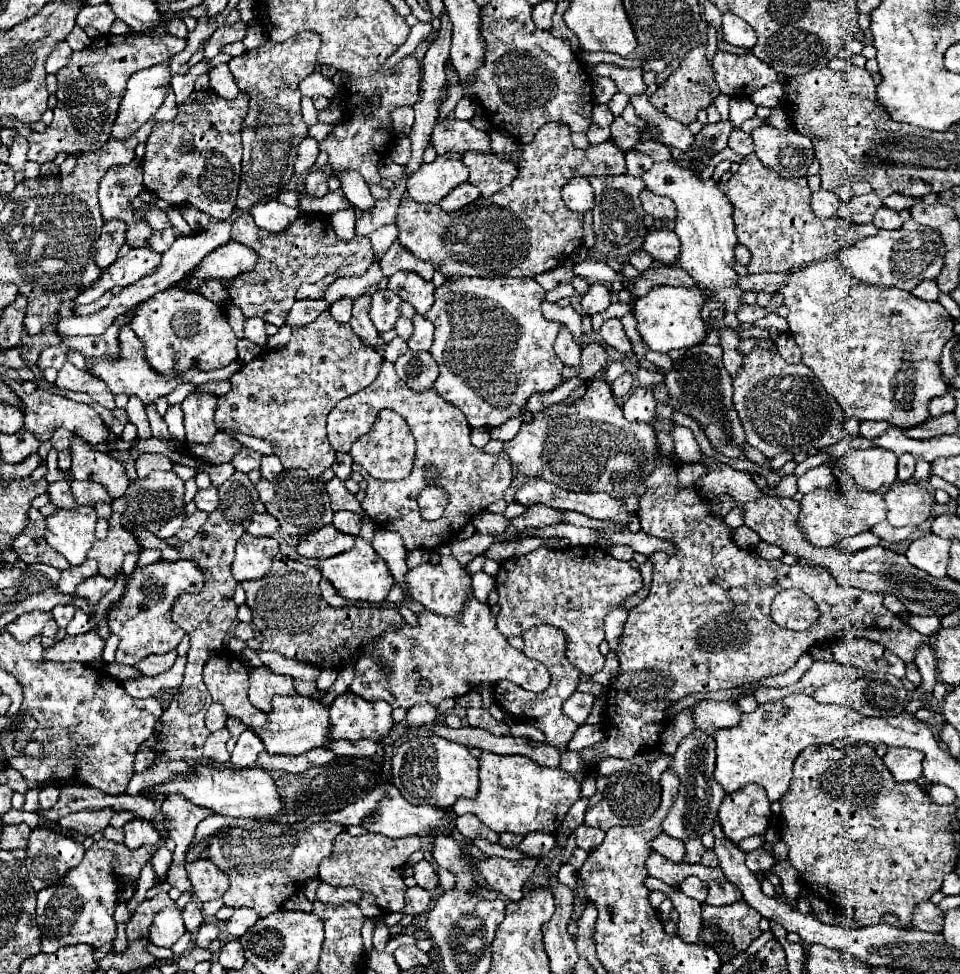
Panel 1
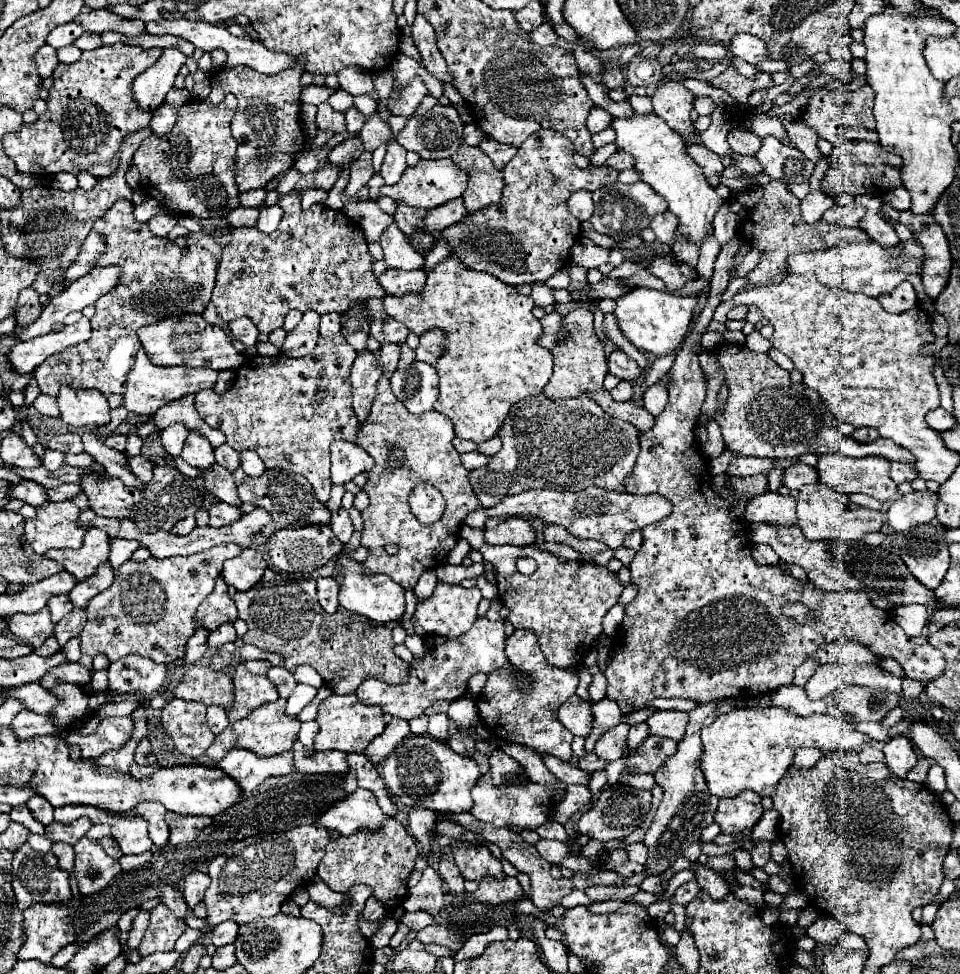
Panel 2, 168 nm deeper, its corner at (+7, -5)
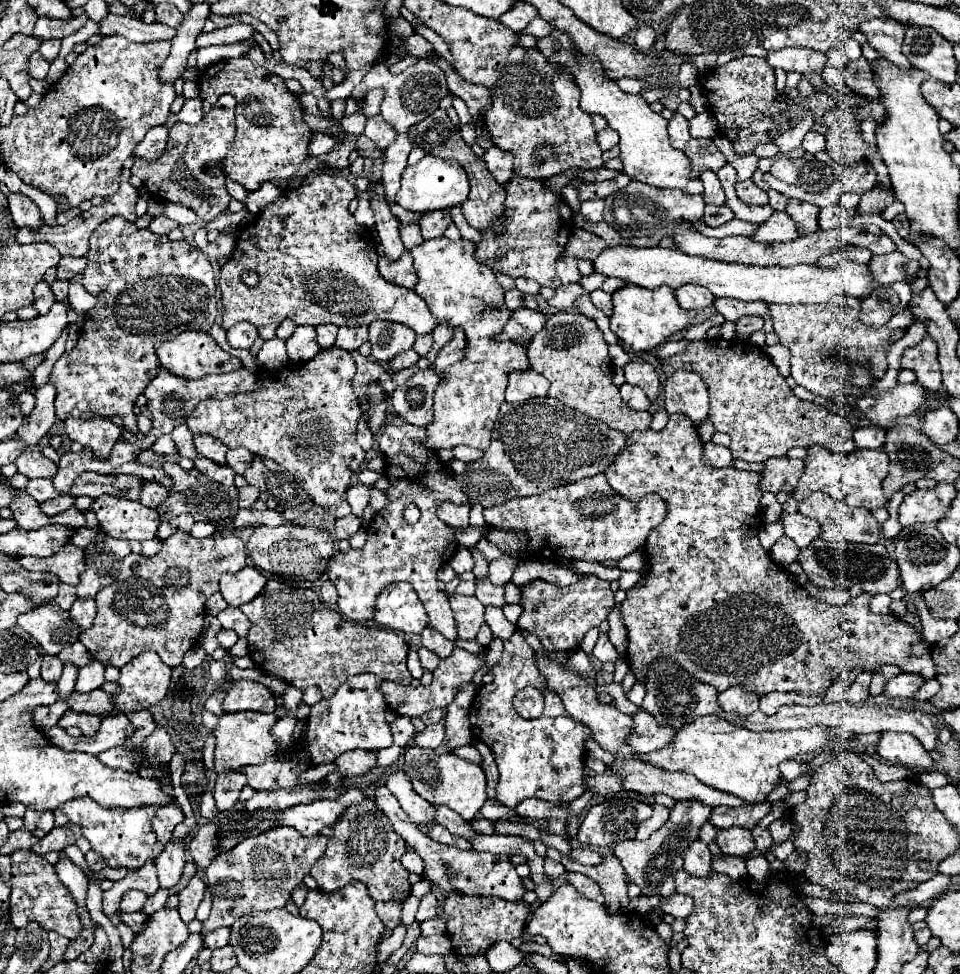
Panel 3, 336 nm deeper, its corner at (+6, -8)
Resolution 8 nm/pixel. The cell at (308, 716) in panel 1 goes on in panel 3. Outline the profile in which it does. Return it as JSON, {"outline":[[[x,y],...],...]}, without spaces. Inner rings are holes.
{"outline":[[[241,711],[241,713],[219,715],[219,723],[213,729],[213,735],[217,739],[215,773],[237,771],[245,765],[261,765],[269,755],[275,755],[277,743],[271,735],[271,727],[275,721],[277,721],[275,713],[257,713],[257,711]]]}

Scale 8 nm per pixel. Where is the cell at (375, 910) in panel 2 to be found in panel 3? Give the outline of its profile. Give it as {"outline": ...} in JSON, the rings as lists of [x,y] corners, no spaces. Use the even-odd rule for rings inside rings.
{"outline":[[[379,901],[375,905],[375,911],[377,911],[377,915],[379,915],[379,919],[383,921],[385,927],[395,929],[401,923],[401,907],[403,907],[403,903],[385,903],[385,901]]]}

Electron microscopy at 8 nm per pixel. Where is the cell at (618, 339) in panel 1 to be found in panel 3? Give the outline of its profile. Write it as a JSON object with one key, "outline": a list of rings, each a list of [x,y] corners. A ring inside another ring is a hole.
{"outline":[[[629,363],[629,365],[625,365],[623,371],[625,371],[625,379],[631,385],[641,387],[647,393],[647,397],[651,399],[651,403],[661,395],[659,375],[651,363]]]}

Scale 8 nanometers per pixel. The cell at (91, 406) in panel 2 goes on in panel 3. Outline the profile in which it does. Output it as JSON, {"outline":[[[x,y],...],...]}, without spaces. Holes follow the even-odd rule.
{"outline":[[[71,417],[65,421],[65,435],[105,461],[111,457],[111,449],[121,437],[121,427],[105,417],[93,417],[89,421]]]}

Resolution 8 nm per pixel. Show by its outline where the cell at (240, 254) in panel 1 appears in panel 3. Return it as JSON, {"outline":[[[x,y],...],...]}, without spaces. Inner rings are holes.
{"outline":[[[113,217],[113,219],[107,219],[105,223],[101,223],[91,239],[91,251],[87,255],[87,267],[83,271],[83,287],[97,297],[97,303],[93,305],[93,309],[89,313],[85,313],[85,319],[83,319],[83,327],[81,327],[81,333],[79,333],[79,339],[77,339],[77,345],[71,353],[67,355],[61,355],[59,361],[55,363],[53,367],[53,373],[49,377],[49,381],[57,387],[57,397],[55,397],[55,411],[57,411],[57,419],[65,421],[67,417],[81,417],[81,413],[85,411],[93,411],[95,415],[115,415],[119,419],[123,419],[123,424],[127,430],[133,434],[138,434],[139,429],[137,427],[137,416],[133,412],[135,407],[135,401],[137,397],[145,391],[145,387],[149,385],[149,379],[153,379],[153,375],[157,375],[159,371],[159,359],[157,359],[157,353],[155,353],[155,345],[159,341],[169,341],[173,337],[177,337],[181,331],[209,331],[209,327],[215,323],[215,317],[217,317],[217,299],[215,299],[215,275],[213,275],[213,267],[209,263],[209,259],[197,251],[197,247],[193,247],[191,243],[187,241],[169,241],[169,237],[163,237],[163,235],[155,235],[153,231],[149,229],[139,229],[135,223],[129,223],[125,221],[123,217]]]}

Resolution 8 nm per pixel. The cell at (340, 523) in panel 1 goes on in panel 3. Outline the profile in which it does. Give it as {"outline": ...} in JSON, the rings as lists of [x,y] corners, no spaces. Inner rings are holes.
{"outline":[[[347,515],[347,517],[335,521],[335,535],[337,535],[337,539],[349,539],[359,529],[361,529],[361,521],[355,515]]]}

